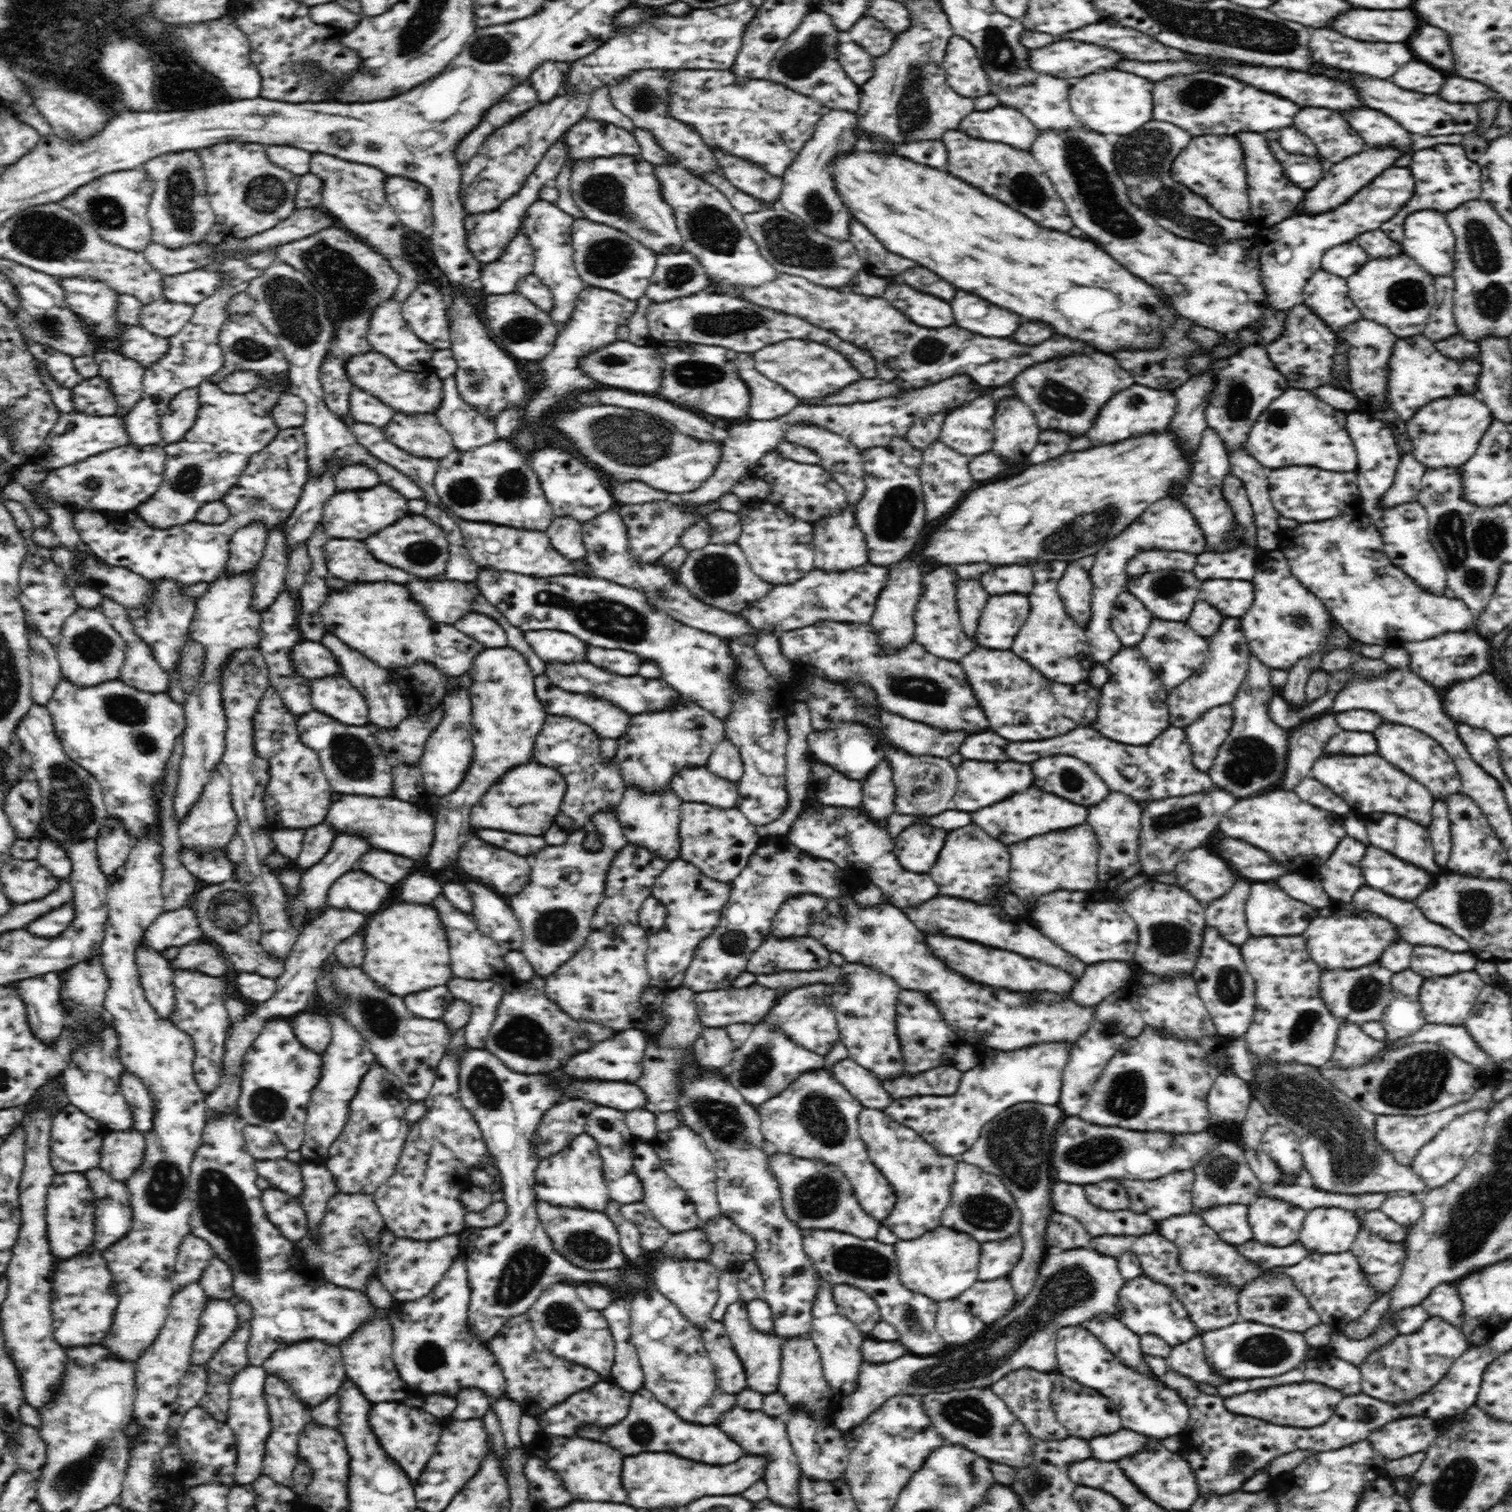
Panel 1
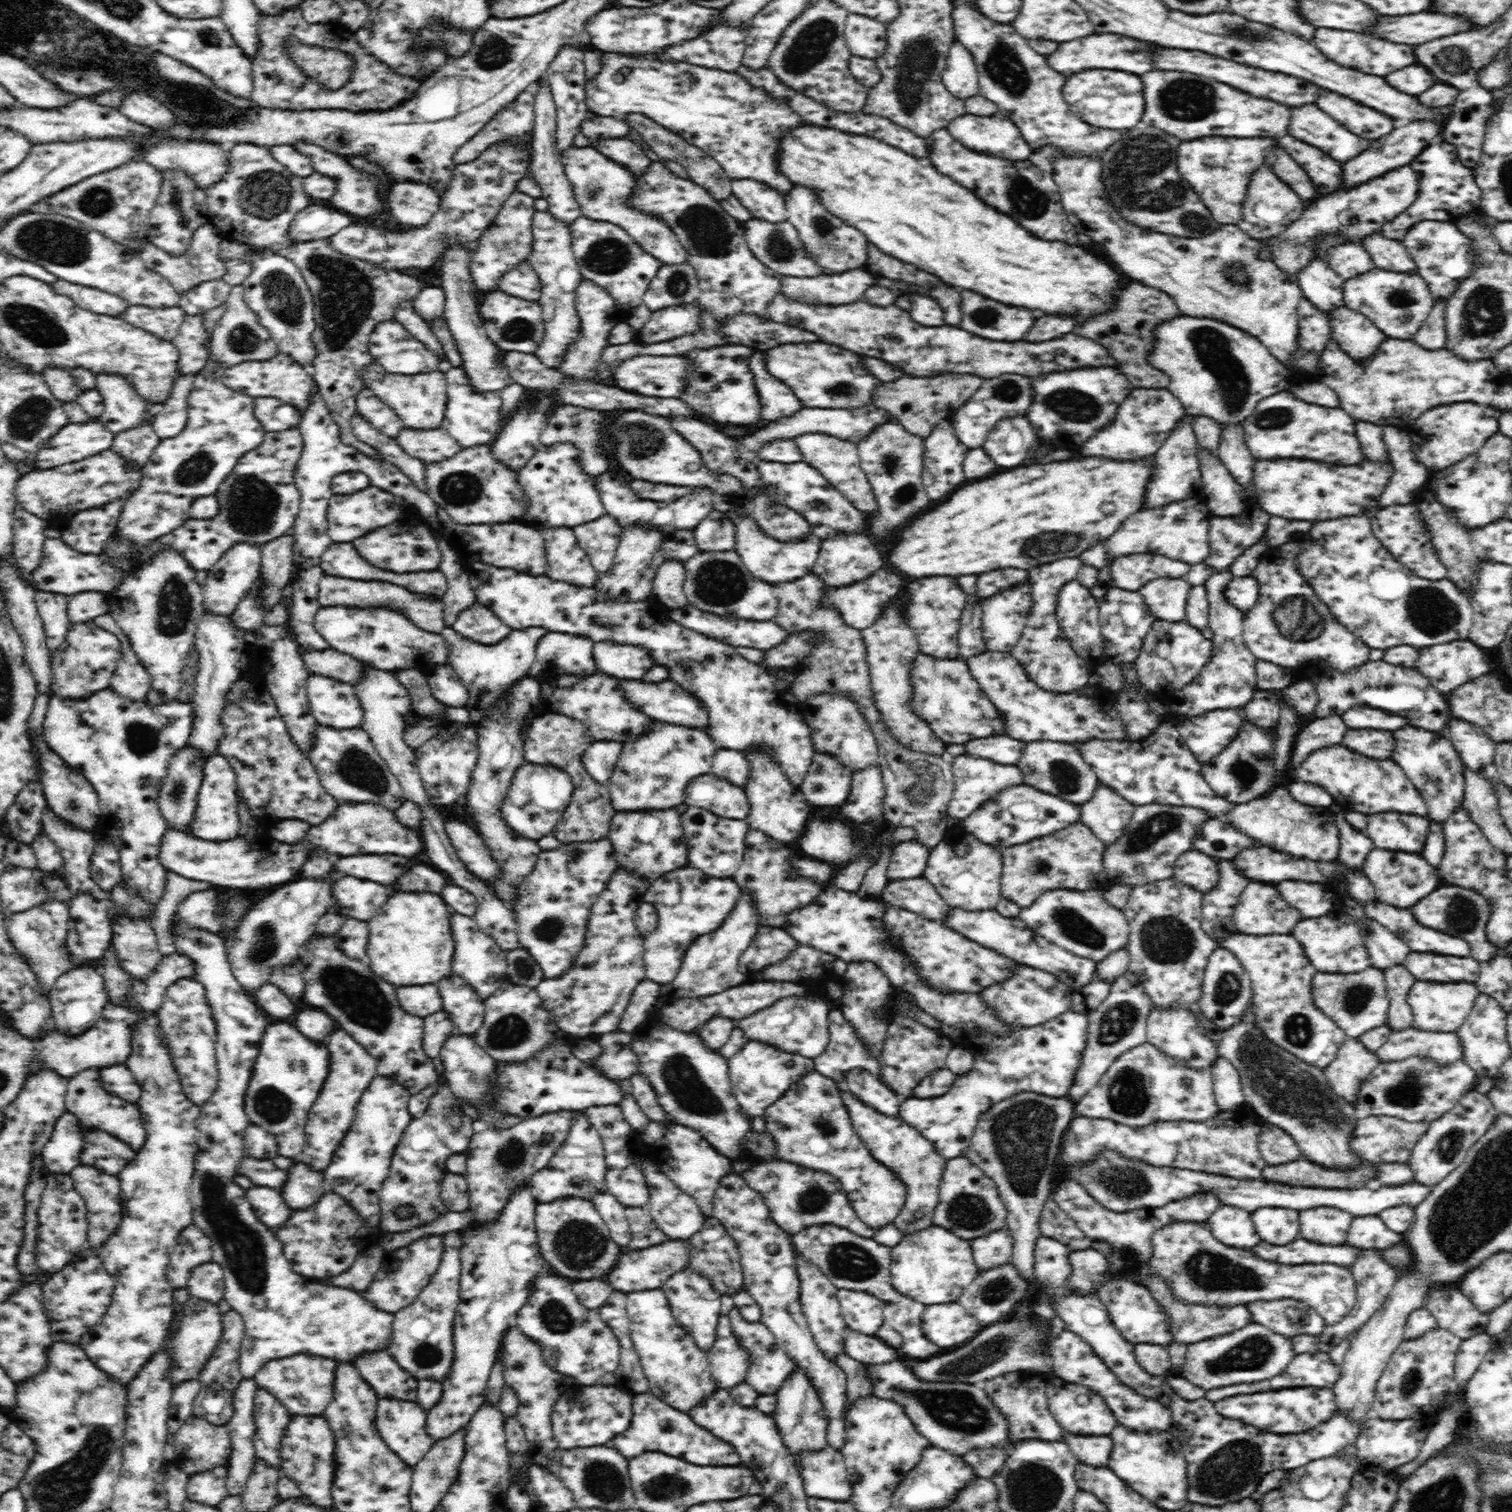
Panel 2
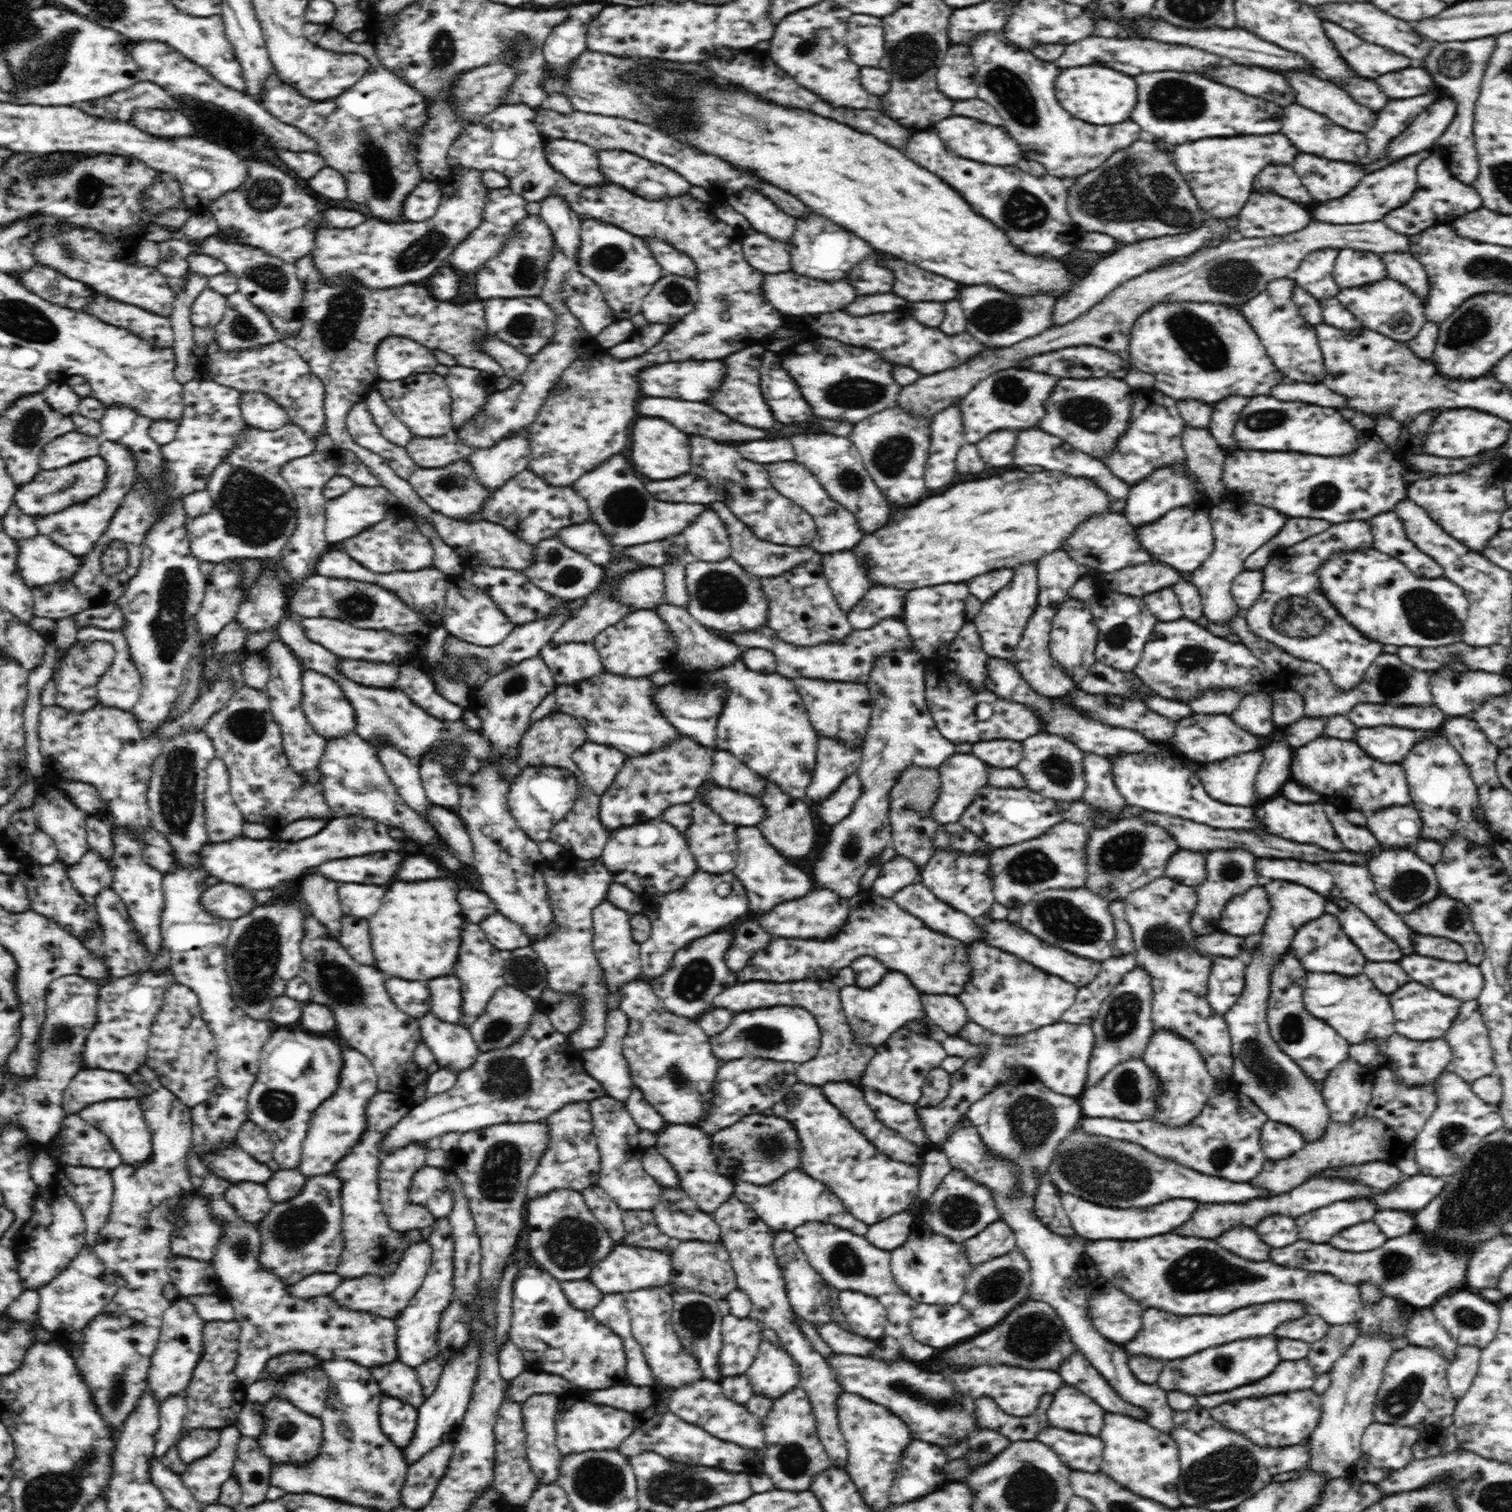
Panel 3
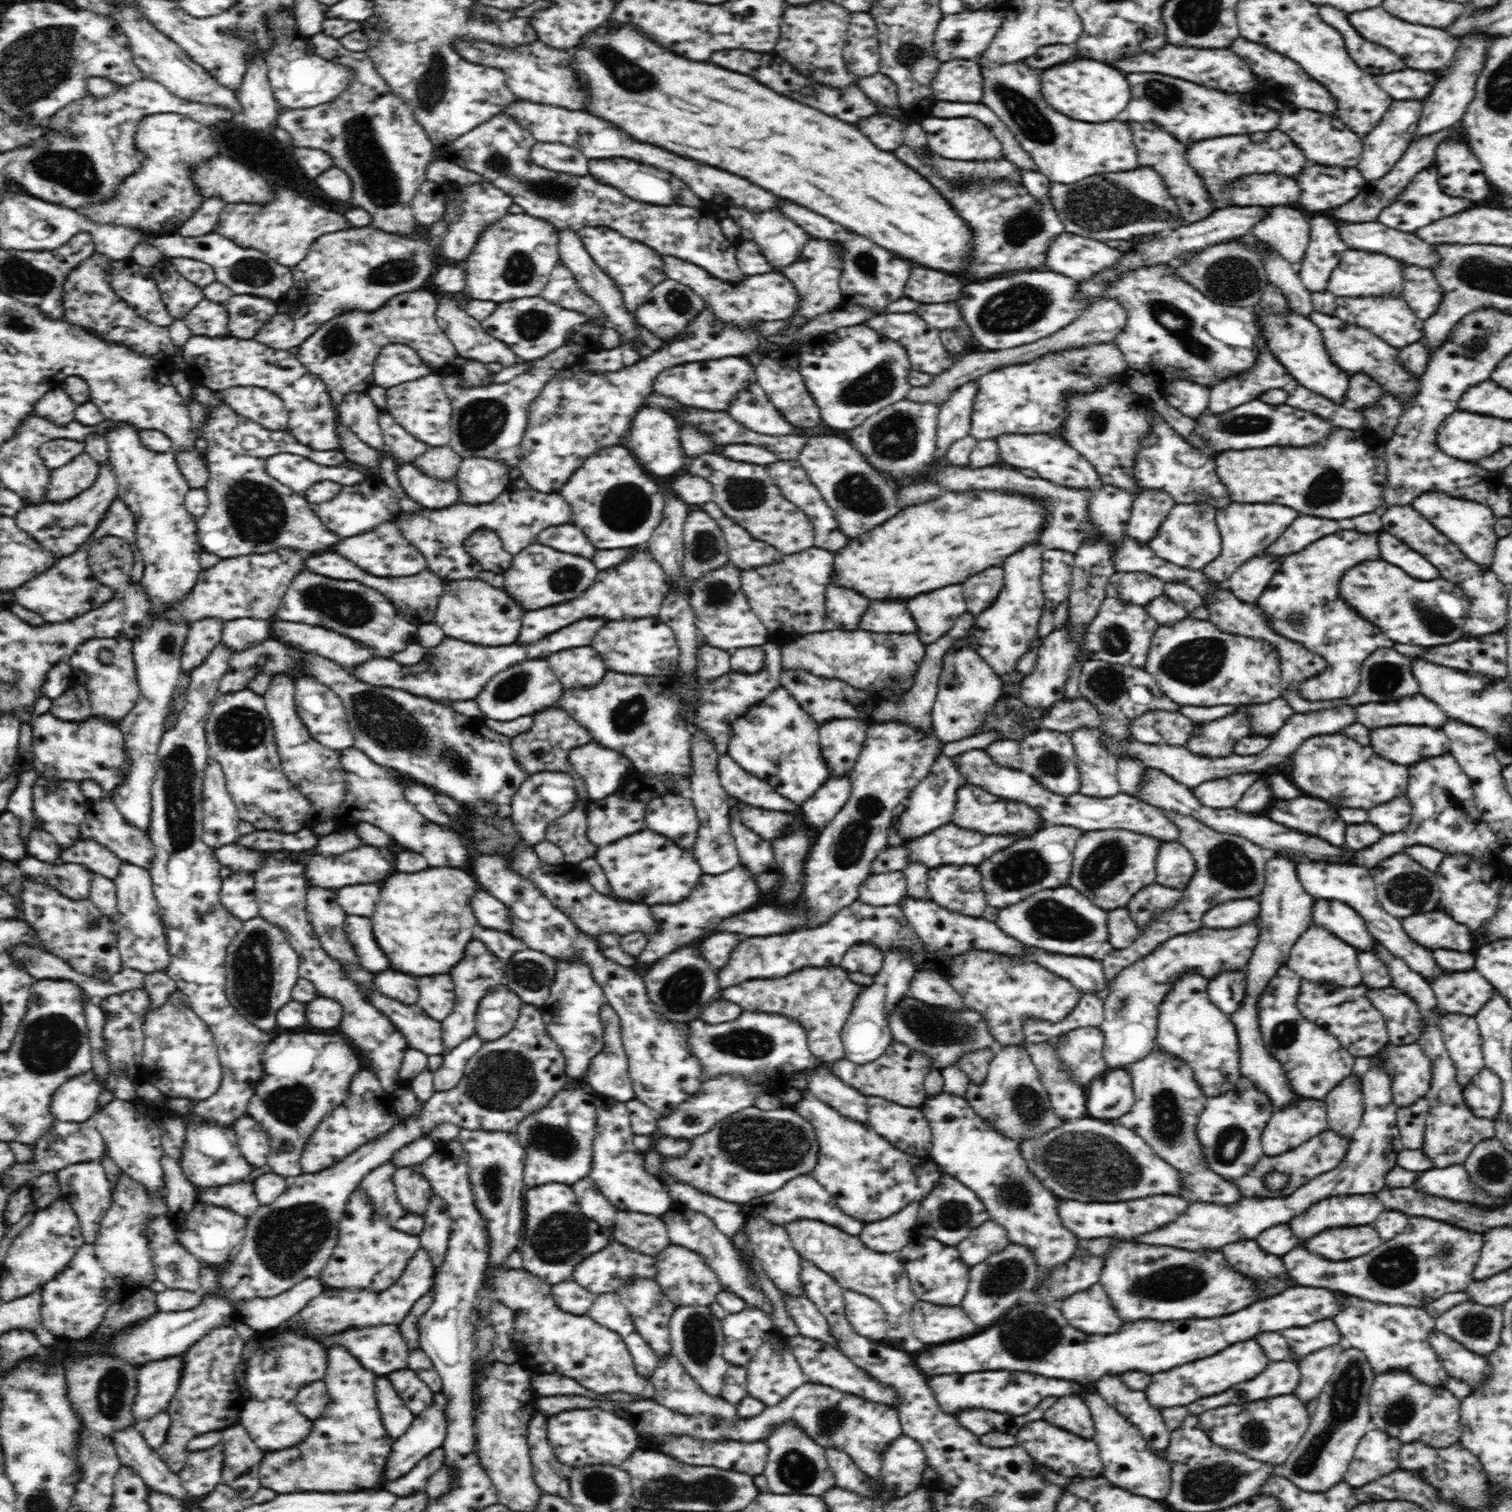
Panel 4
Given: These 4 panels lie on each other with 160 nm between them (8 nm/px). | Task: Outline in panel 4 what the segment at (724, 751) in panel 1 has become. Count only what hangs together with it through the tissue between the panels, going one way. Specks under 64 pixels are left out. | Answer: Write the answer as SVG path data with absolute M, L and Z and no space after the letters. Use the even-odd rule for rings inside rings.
M728 753L719 754L718 773L723 790L746 805L786 813L799 808L762 779L746 773Z

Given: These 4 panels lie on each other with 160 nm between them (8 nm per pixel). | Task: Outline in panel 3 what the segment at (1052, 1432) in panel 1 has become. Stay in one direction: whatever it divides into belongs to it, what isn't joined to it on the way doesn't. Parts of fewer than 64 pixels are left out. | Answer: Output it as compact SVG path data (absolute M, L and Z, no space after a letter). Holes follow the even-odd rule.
M1044 1394L1032 1416L1014 1416L1006 1414L994 1399L981 1397L975 1400L973 1417L980 1429L999 1432L1011 1442L1034 1440L1036 1434L1048 1426L1046 1410L1050 1408L1052 1398L1052 1394Z

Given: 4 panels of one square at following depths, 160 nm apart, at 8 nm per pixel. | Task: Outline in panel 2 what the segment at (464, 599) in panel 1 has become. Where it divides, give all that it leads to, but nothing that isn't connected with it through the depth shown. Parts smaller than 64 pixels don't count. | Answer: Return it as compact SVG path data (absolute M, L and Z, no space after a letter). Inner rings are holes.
M325 576L318 582L318 602L320 606L353 606L354 608L388 608L388 610L400 610L406 614L422 630L430 632L442 632L444 620L442 620L442 608L444 604L432 598L424 598L420 594L414 594L406 588L392 586L388 582L352 582L348 578L334 578L334 576Z

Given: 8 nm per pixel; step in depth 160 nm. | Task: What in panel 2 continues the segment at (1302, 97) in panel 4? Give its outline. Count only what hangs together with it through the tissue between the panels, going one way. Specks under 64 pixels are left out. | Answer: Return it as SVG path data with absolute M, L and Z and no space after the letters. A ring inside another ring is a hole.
M1320 90L1320 96L1314 102L1320 110L1326 110L1336 122L1346 126L1350 132L1362 136L1362 138L1382 138L1388 132L1392 132L1392 118L1378 110L1370 110L1368 106L1362 106L1346 96L1340 96L1336 92Z

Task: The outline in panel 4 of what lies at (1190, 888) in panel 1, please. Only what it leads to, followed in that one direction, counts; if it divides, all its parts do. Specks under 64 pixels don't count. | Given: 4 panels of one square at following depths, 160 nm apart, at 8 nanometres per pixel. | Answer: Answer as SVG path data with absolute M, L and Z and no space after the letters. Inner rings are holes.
M1162 841L1155 864L1155 882L1162 886L1184 890L1190 882L1196 863L1192 853L1178 842Z

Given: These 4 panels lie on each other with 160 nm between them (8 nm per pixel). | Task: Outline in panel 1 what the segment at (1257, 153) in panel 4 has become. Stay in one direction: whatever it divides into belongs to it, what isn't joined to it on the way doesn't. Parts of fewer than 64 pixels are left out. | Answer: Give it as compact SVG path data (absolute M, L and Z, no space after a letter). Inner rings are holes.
M1200 136L1178 154L1172 166L1172 178L1186 184L1190 190L1200 194L1208 204L1214 206L1224 218L1250 221L1248 190L1244 174L1244 154L1242 146L1234 136Z

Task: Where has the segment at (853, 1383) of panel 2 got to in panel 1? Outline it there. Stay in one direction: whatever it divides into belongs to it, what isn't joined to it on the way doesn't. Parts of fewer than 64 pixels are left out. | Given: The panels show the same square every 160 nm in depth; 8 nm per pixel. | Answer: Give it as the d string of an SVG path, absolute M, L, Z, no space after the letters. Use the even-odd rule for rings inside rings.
M1074 1247L1066 1251L1048 1250L1039 1268L1034 1289L1004 1318L988 1324L984 1336L978 1336L960 1350L942 1356L942 1360L906 1354L902 1361L882 1364L864 1361L859 1368L858 1390L845 1400L837 1400L833 1407L834 1425L847 1432L875 1413L886 1400L898 1395L919 1397L932 1392L989 1388L1005 1374L1021 1368L1055 1372L1055 1342L1058 1332L1063 1327L1081 1326L1100 1316L1120 1320L1123 1310L1119 1297L1125 1284L1126 1281L1118 1271L1117 1259L1101 1254L1092 1247Z

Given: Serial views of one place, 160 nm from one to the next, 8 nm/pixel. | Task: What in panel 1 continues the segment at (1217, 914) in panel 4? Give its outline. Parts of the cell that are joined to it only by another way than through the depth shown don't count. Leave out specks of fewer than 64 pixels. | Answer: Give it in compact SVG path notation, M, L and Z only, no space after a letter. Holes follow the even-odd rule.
M1254 882L1256 884L1250 886L1250 896L1246 900L1245 908L1246 924L1252 935L1257 937L1301 935L1310 924L1310 921L1317 915L1316 910L1304 902L1296 902L1284 890L1280 890L1276 884L1272 884L1272 882Z

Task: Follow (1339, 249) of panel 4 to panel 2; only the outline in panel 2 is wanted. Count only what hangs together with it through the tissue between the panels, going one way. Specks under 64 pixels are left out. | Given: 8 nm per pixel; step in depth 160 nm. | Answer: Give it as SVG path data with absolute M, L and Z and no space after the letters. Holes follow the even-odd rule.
M1322 254L1310 260L1296 277L1303 297L1316 309L1330 313L1346 307L1343 296L1345 281L1330 268Z

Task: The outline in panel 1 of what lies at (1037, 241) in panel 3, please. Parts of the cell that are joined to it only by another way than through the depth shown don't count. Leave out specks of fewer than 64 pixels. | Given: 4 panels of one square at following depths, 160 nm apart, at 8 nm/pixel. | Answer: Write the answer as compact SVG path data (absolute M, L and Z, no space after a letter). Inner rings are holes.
M950 130L942 136L942 142L948 150L948 172L964 182L980 188L984 194L1014 206L1014 210L1022 212L1036 224L1044 228L1058 228L1068 232L1072 228L1072 218L1052 181L1044 172L1043 166L1033 157L1030 150L1018 150L1004 142L990 142L970 138L958 130Z

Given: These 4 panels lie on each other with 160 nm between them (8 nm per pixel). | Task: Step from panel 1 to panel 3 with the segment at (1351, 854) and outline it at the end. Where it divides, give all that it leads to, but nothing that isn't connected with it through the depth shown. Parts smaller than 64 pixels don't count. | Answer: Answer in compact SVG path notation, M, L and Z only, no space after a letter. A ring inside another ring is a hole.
M1324 804L1324 811L1328 814L1328 818L1332 820L1332 824L1336 828L1336 834L1340 836L1340 840L1342 840L1346 850L1350 850L1350 852L1368 852L1368 850L1372 850L1378 844L1374 834L1370 834L1368 828L1350 824L1344 818L1344 814L1336 812L1334 806L1326 806Z

